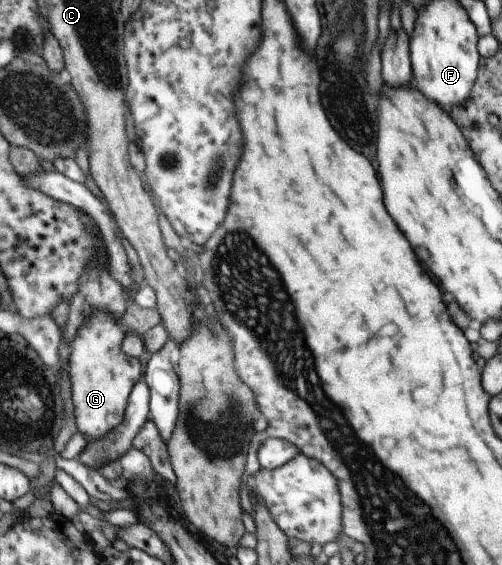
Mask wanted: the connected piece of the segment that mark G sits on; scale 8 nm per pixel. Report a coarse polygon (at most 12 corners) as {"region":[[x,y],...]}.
{"region":[[98,310],[69,345],[76,433],[123,423],[140,377],[124,329]]}

